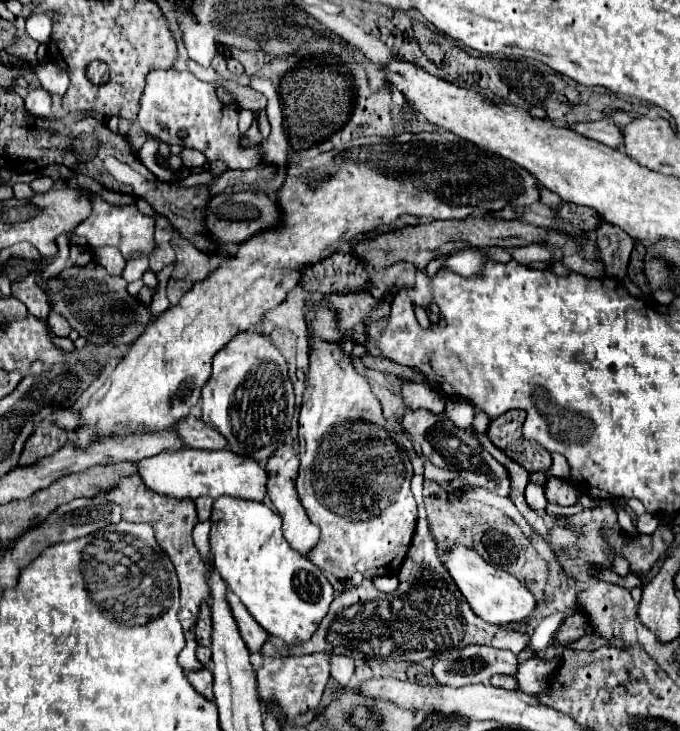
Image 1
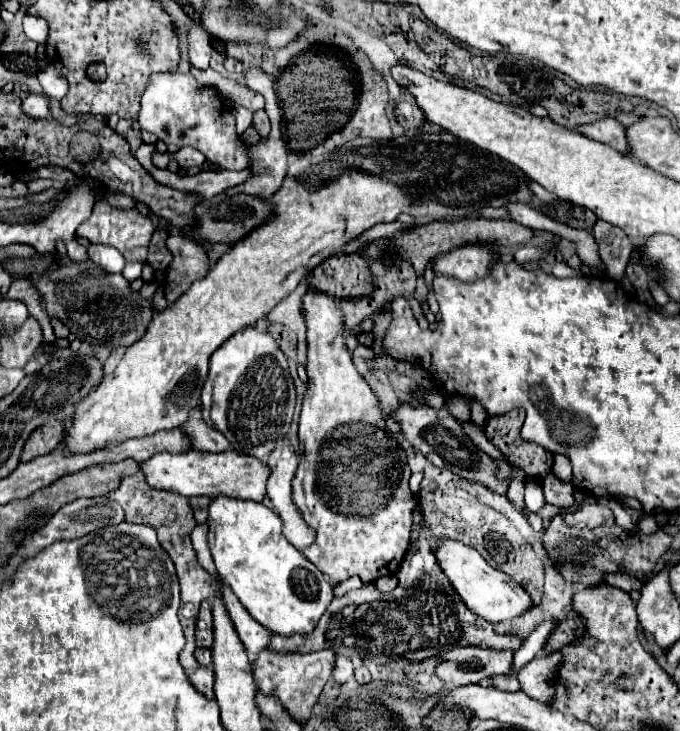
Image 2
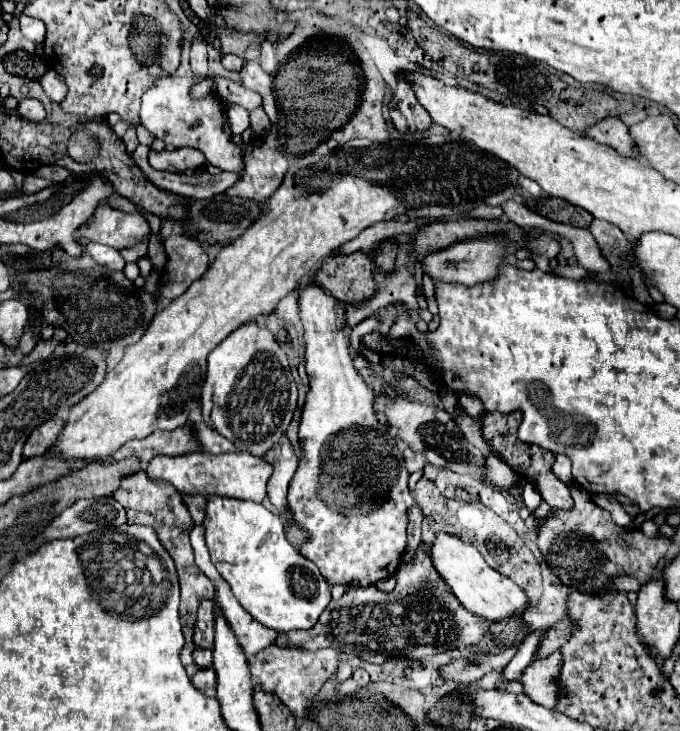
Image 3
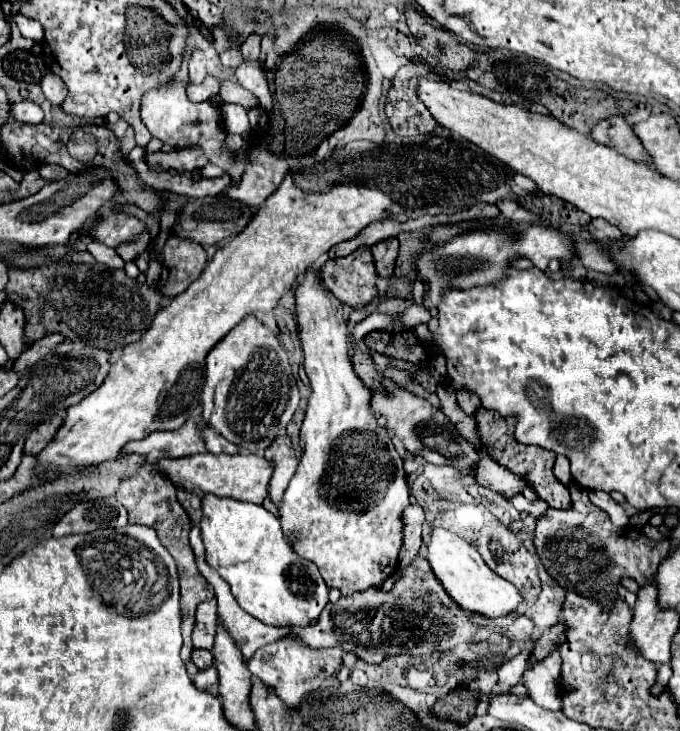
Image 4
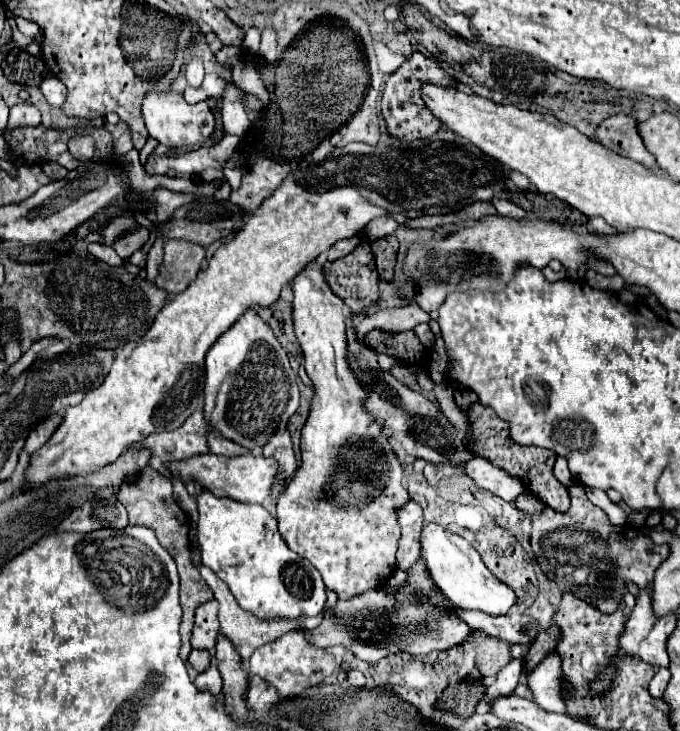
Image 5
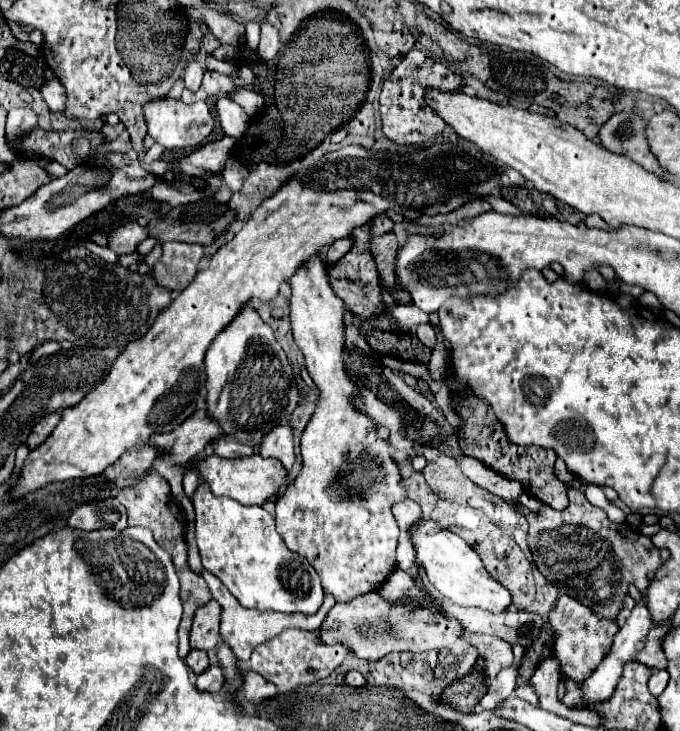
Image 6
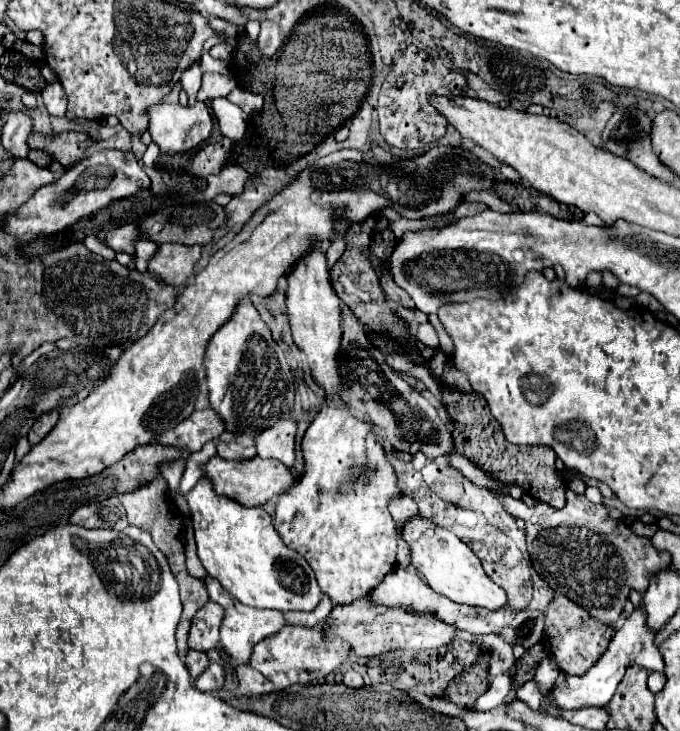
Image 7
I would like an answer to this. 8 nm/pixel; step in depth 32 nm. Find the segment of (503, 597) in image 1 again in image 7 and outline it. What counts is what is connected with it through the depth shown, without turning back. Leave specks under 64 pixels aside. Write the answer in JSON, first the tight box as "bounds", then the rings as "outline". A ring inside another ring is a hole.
{"bounds":[400,516,506,610],"outline":[[[412,516],[400,526],[400,536],[410,544],[410,566],[428,582],[434,592],[466,606],[498,610],[506,604],[504,590],[488,580],[478,556],[450,530],[440,528],[422,516]]]}

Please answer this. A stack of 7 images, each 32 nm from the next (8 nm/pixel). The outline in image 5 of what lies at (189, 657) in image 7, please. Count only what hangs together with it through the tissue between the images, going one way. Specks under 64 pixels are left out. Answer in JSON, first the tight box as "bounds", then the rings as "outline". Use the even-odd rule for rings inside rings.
{"bounds":[188,650,210,672],"outline":[[[192,650],[190,656],[188,656],[188,664],[196,672],[204,672],[210,666],[210,654],[206,650]]]}

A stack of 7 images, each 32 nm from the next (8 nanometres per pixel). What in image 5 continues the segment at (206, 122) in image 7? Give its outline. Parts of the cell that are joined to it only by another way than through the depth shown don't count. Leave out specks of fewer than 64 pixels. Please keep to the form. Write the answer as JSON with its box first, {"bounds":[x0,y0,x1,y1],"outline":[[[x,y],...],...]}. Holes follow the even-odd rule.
{"bounds":[142,92,216,148],"outline":[[[164,92],[164,94],[148,94],[142,104],[142,116],[146,128],[152,138],[168,148],[184,148],[184,146],[213,146],[216,140],[212,139],[214,133],[214,114],[206,102],[186,104],[182,94]]]}

